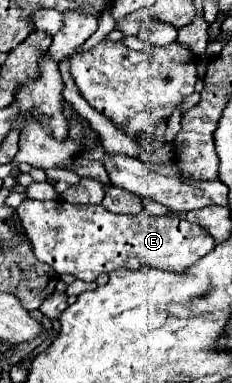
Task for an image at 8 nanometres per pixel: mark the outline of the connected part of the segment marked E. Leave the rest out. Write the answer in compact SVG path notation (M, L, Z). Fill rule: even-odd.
M24 199L16 209L18 221L32 241L38 261L50 265L58 275L70 273L82 281L94 281L98 273L110 273L120 267L138 269L144 265L184 271L200 259L200 251L212 251L216 241L204 227L180 219L174 212L154 216L148 211L136 215L114 215L102 205L70 205L64 199L34 201Z

